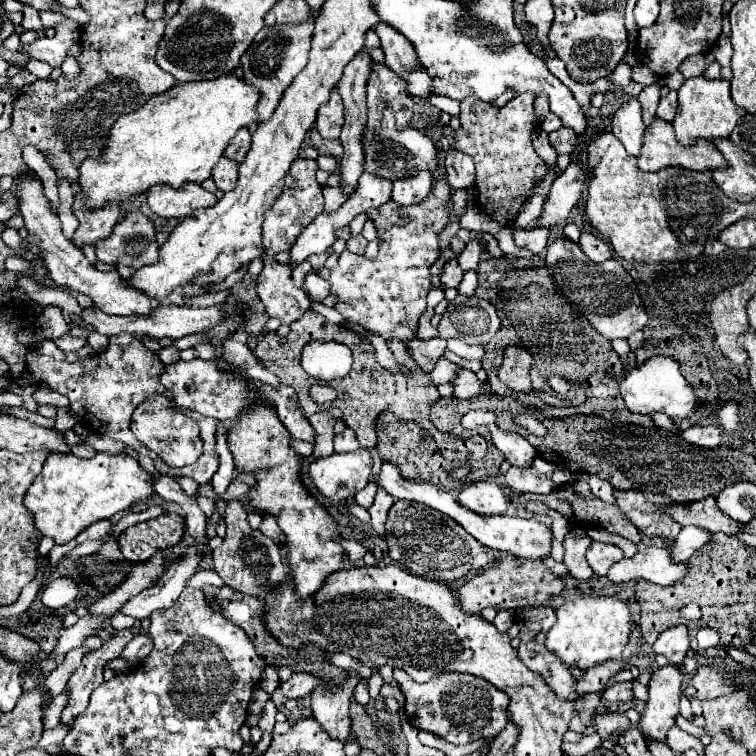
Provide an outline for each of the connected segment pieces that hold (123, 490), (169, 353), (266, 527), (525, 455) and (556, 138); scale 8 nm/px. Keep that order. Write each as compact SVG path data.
M98 451L90 459L72 453L52 453L42 473L26 491L24 505L34 513L38 531L56 543L68 543L96 521L108 519L126 507L146 501L154 493L152 475L138 467L138 461L126 453Z
M162 347L160 351L158 351L158 357L160 357L160 361L164 363L164 365L170 365L170 363L174 363L176 359L180 359L180 351L176 349L176 347Z
M264 517L262 525L260 525L260 531L262 531L264 535L272 537L274 541L282 541L282 539L284 539L284 535L282 535L282 531L280 531L280 527L278 527L278 523L276 523L274 517Z
M496 429L492 433L492 441L494 445L504 453L506 461L512 467L518 469L526 469L532 465L532 461L536 459L536 449L522 437L516 433L506 433L502 429Z
M561 127L550 133L550 145L556 149L558 155L570 155L570 153L574 153L577 143L578 136L570 128Z

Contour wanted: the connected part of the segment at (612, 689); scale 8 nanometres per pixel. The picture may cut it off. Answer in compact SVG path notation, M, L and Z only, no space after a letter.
M618 681L614 685L610 685L608 689L602 691L602 697L608 699L608 701L628 701L632 699L632 683L630 681Z

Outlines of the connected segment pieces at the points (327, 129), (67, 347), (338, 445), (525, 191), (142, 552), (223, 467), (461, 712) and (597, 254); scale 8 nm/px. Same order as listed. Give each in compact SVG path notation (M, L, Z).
M334 87L330 91L330 101L318 109L316 129L324 139L338 139L342 121L344 121L344 105L338 95L338 89Z
M64 335L64 337L60 337L60 339L56 339L54 341L62 351L78 351L78 349L82 349L82 345L86 343L82 337L72 337L72 335Z
M344 429L340 435L336 435L334 437L334 449L336 449L336 453L348 453L348 451L358 449L358 441L354 437L354 431Z
M524 93L510 99L504 107L496 109L470 96L460 102L462 129L456 133L454 147L470 155L476 163L476 189L478 205L496 221L508 225L516 219L518 209L534 195L534 187L546 175L546 163L532 147L532 131L538 127L534 115L534 95Z
M166 513L156 519L128 527L120 537L120 551L124 559L132 563L148 561L156 551L168 551L176 547L184 537L184 517Z
M220 421L218 423L218 437L216 437L216 453L220 457L220 467L212 477L212 487L218 493L224 493L230 485L230 481L234 479L234 459L232 453L226 445L226 429L232 425L232 421Z
M394 669L394 679L406 697L408 723L420 731L434 733L454 745L464 745L478 739L492 739L506 727L508 697L486 679L464 673L440 673L420 685L402 669Z
M582 233L578 243L580 243L582 251L586 253L586 257L592 259L594 263L604 263L604 261L612 259L612 251L610 251L608 243L602 241L600 237L592 235L592 233Z

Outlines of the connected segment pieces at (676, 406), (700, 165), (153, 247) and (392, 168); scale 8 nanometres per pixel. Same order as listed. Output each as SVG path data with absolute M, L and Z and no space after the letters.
M656 355L648 361L644 361L642 365L636 365L630 371L624 371L616 381L620 387L620 395L626 403L626 409L632 413L640 413L640 415L664 413L672 419L680 419L680 421L686 419L688 421L694 415L698 415L700 405L704 405L698 401L694 387L682 375L680 363L672 357L666 357L666 355Z
M654 117L654 121L646 127L644 143L642 143L640 155L636 159L638 159L638 167L644 169L644 171L658 171L658 169L662 169L666 165L682 165L682 167L694 169L694 171L708 171L708 169L726 165L724 157L718 153L714 143L710 143L706 139L698 139L694 145L680 145L674 139L672 125L668 121L664 121L664 119L660 119L660 117Z
M128 213L114 227L114 233L106 241L98 241L96 255L102 263L114 265L124 281L130 281L134 271L138 271L144 265L152 265L154 261L158 261L158 245L156 245L154 223L148 217L144 217L142 213Z
M384 103L382 107L384 107L384 111L380 117L380 125L374 129L366 127L362 133L364 171L374 173L384 179L392 179L392 181L416 175L422 169L428 169L430 173L434 173L438 169L438 159L440 159L440 149L436 147L436 143L430 137L426 137L424 133L420 133L418 129L412 129L412 127L398 129L390 103Z

